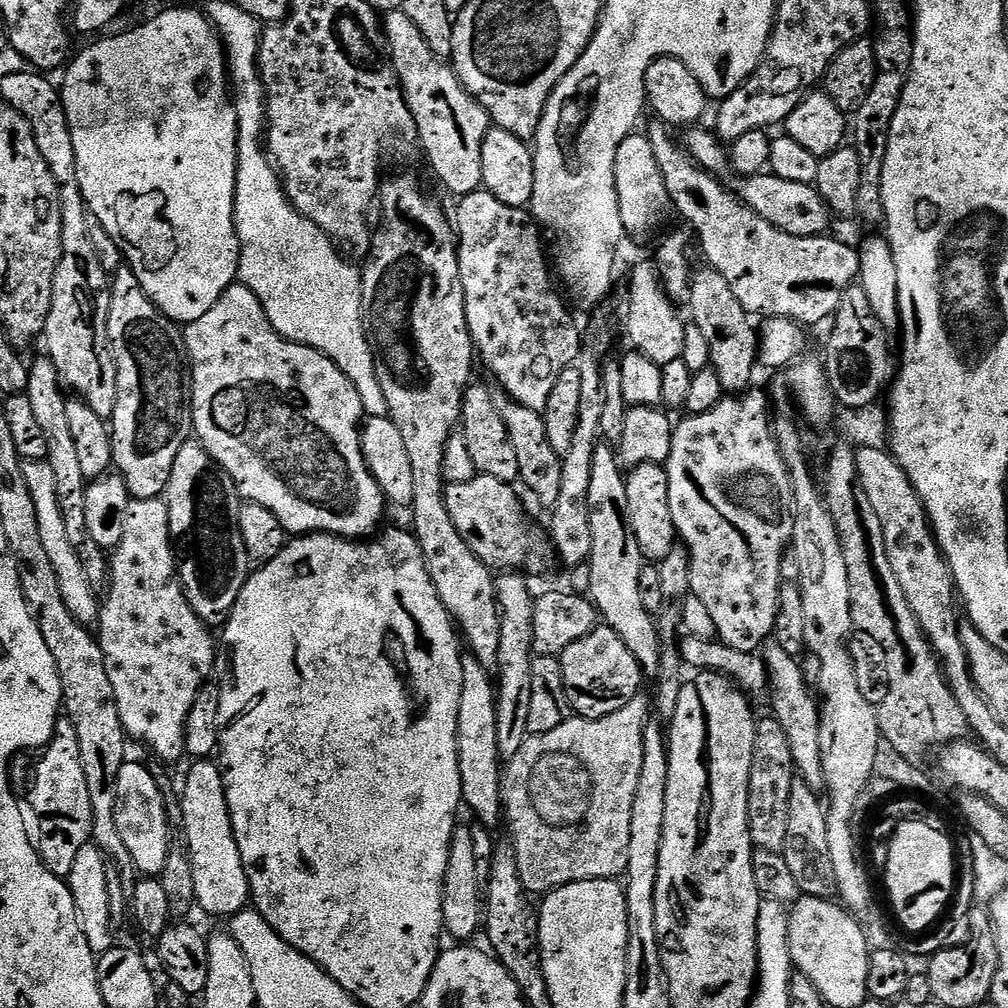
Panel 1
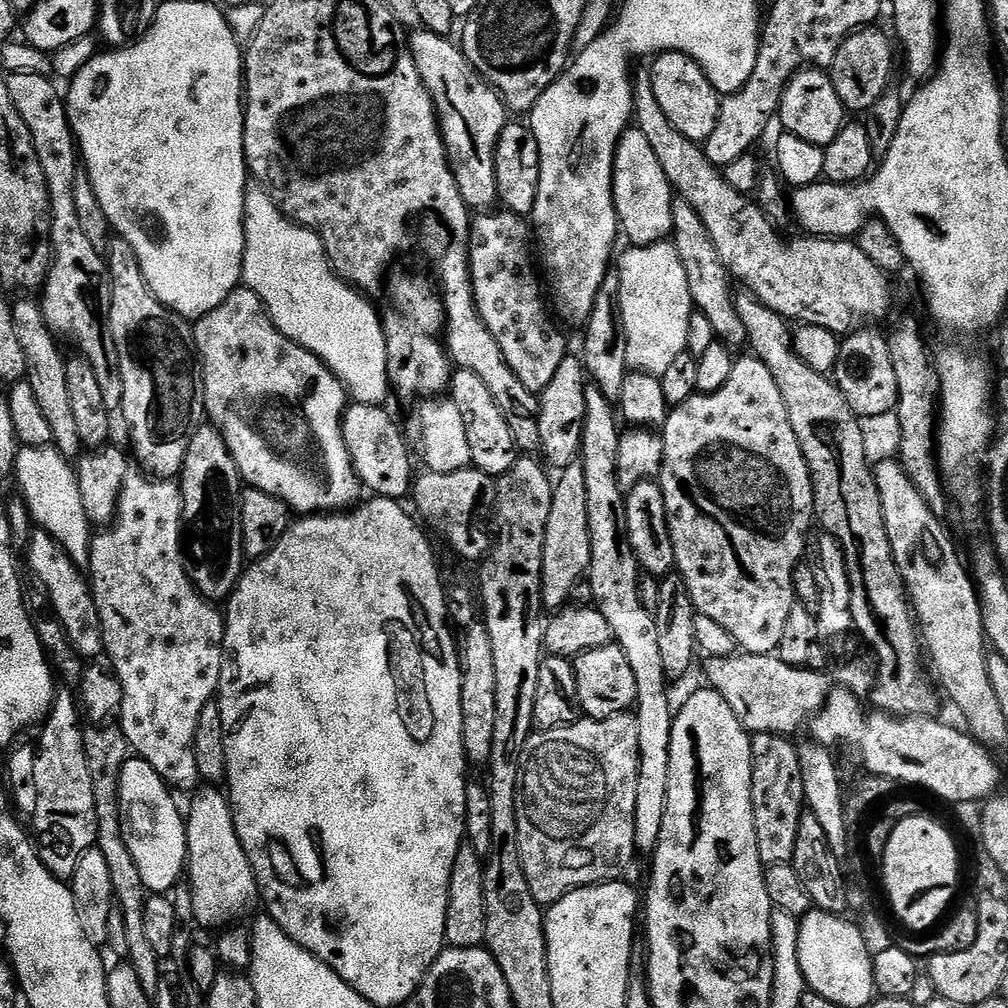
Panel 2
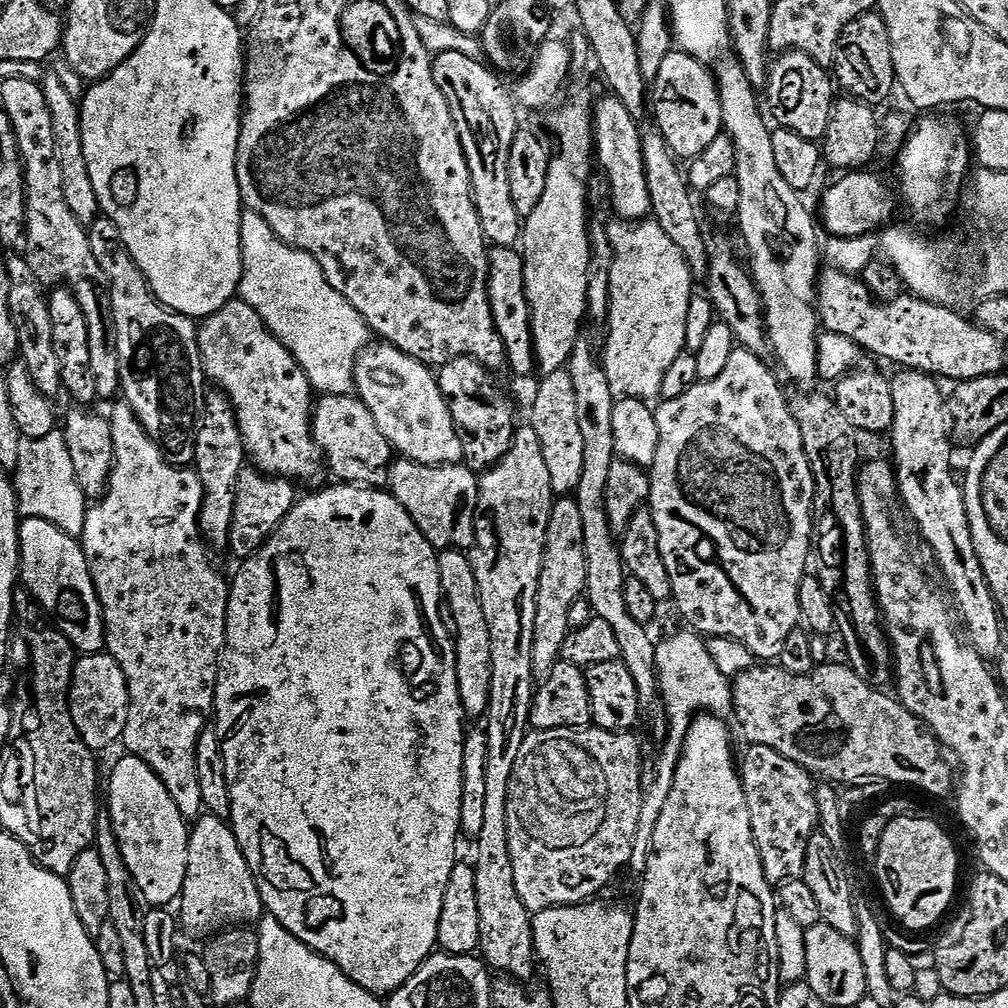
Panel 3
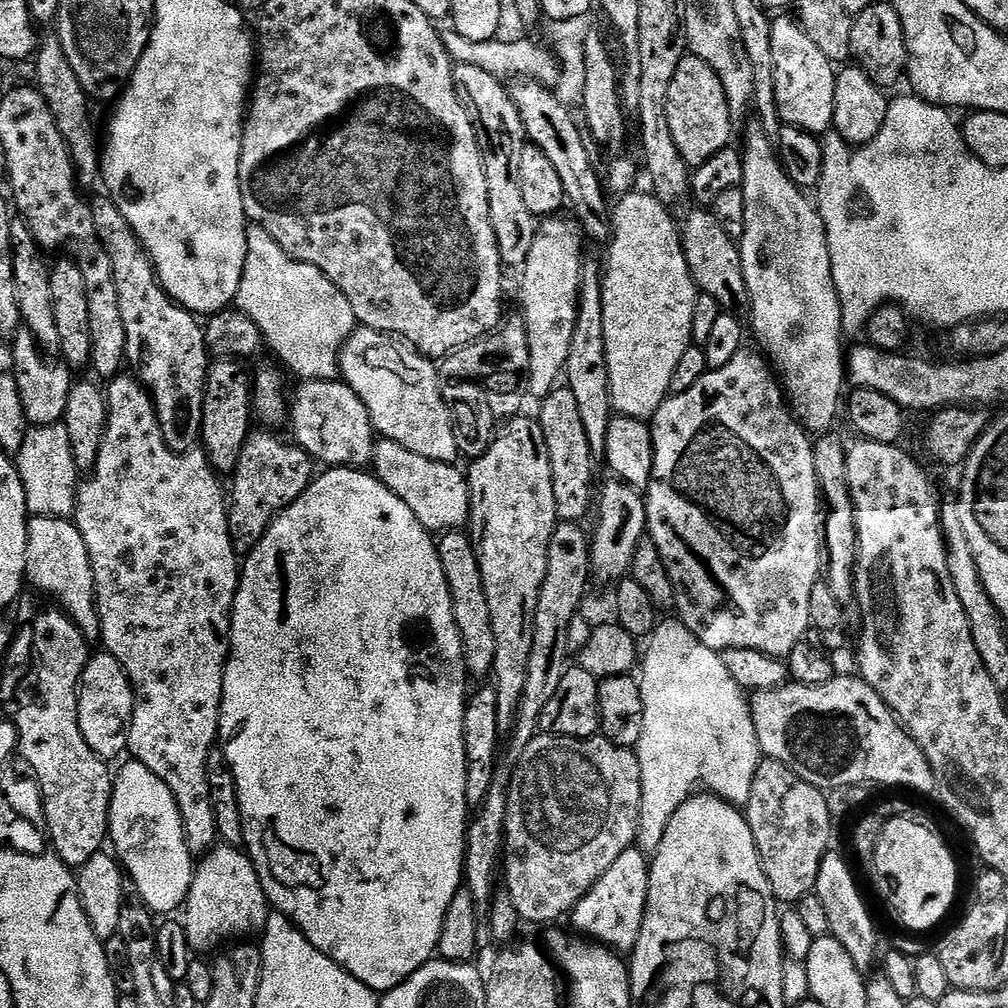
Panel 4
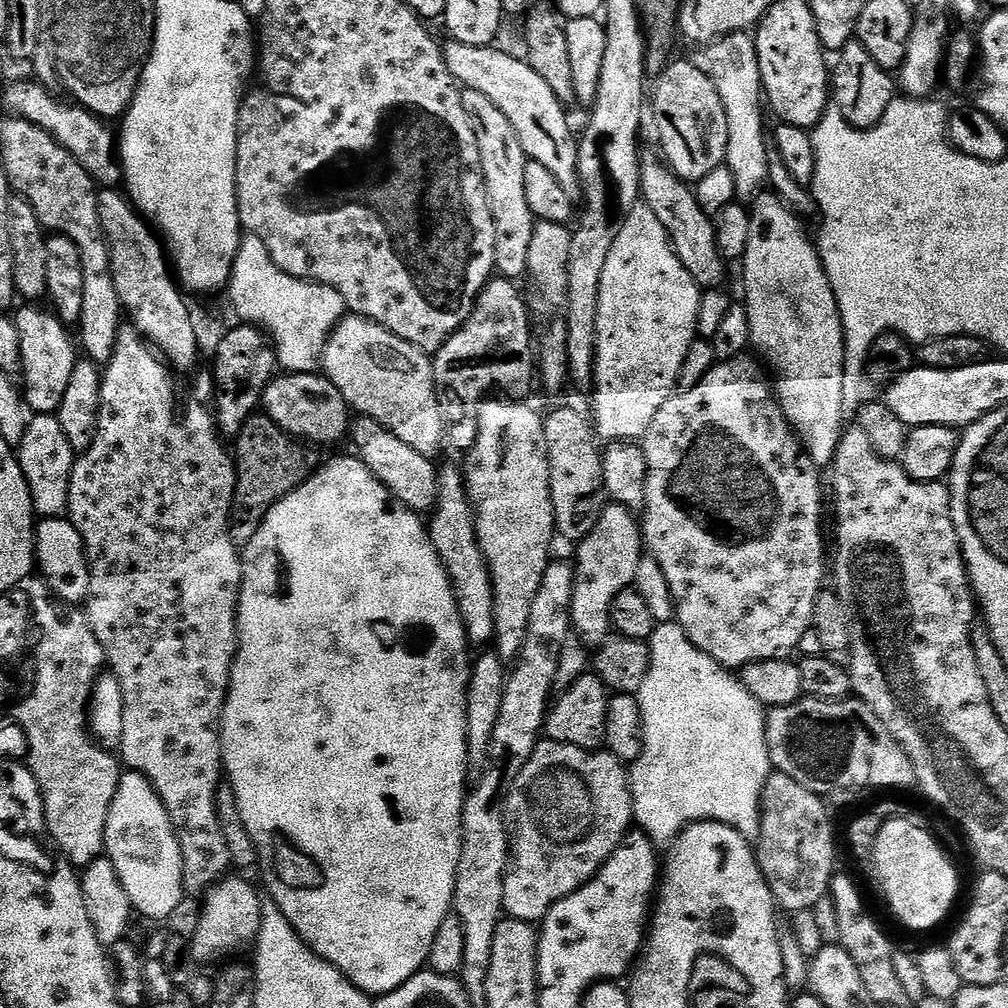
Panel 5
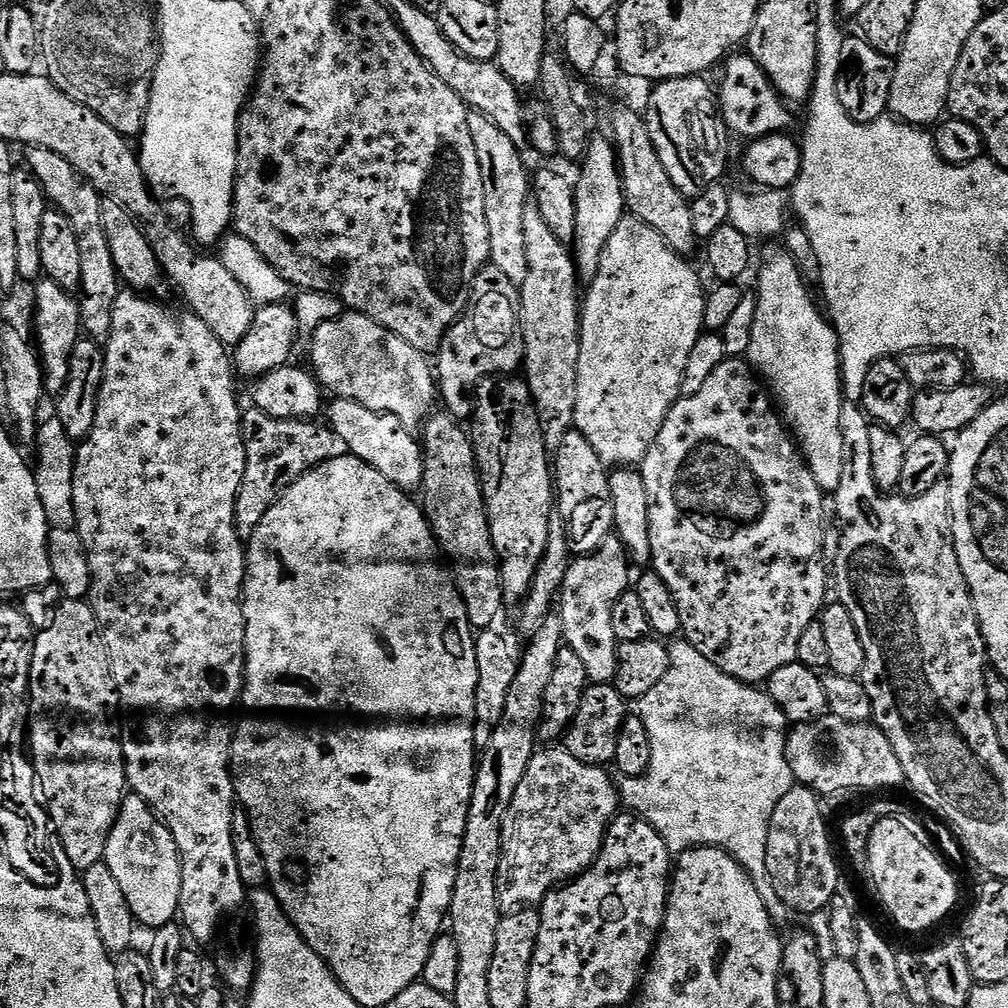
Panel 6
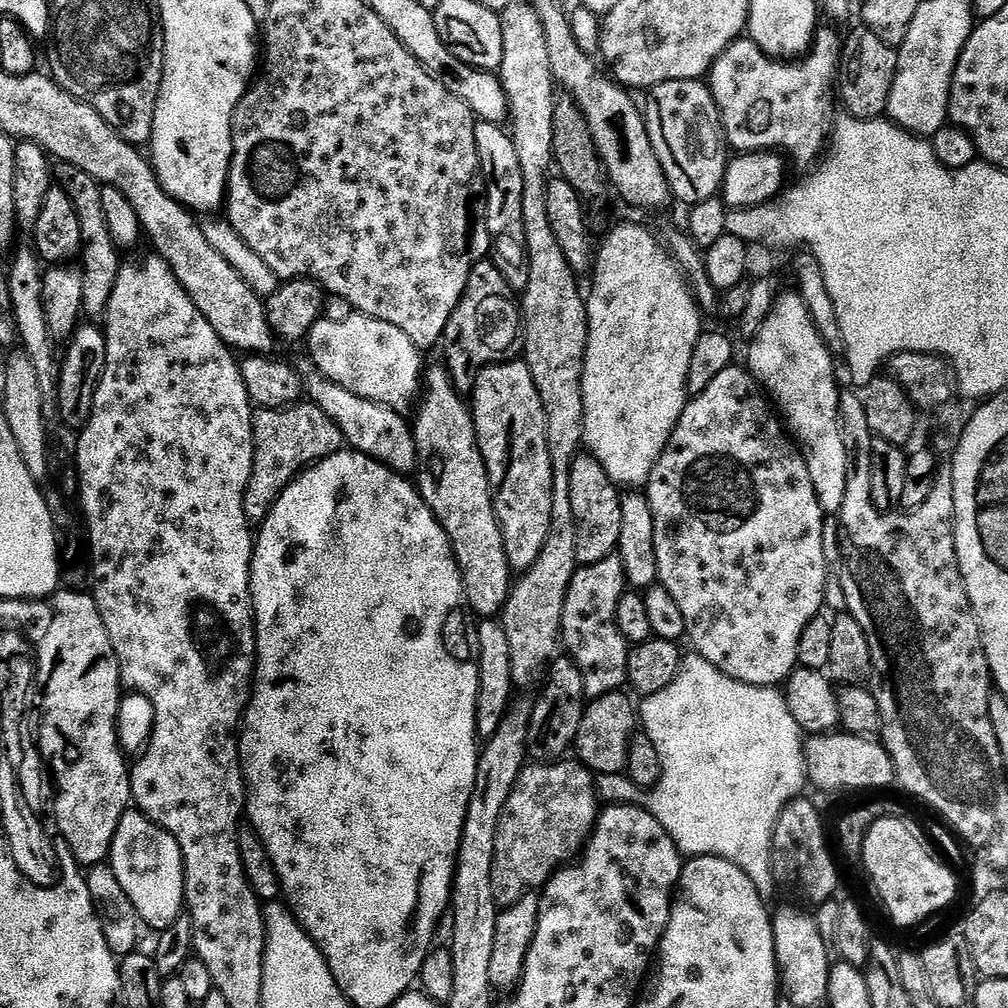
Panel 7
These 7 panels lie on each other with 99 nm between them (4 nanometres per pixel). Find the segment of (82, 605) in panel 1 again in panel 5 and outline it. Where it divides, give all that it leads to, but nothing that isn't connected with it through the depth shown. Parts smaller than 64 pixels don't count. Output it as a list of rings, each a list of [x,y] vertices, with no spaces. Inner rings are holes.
[[[36,414],[29,419],[26,438],[22,438],[18,449],[18,459],[22,474],[30,486],[37,517],[63,517],[68,510],[72,465],[76,463],[78,456],[72,451],[62,430],[59,415]]]

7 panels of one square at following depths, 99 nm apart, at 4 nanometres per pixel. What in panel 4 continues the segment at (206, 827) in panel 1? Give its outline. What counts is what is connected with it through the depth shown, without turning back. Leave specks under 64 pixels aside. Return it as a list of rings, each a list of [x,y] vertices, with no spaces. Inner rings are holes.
[[[221,843],[199,857],[182,909],[182,923],[189,949],[208,952],[218,947],[223,940],[236,942],[248,938],[251,932],[259,933],[263,929],[269,915],[270,905],[256,867],[240,848]]]

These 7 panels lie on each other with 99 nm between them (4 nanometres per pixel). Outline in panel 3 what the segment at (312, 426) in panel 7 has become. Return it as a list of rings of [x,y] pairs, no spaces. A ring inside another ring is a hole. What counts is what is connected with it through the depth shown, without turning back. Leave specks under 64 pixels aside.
[[[255,466],[245,467],[236,487],[236,506],[229,540],[231,551],[236,551],[240,558],[256,555],[276,535],[290,510],[296,507],[296,488],[297,485],[291,480],[284,480],[280,476],[266,476]]]

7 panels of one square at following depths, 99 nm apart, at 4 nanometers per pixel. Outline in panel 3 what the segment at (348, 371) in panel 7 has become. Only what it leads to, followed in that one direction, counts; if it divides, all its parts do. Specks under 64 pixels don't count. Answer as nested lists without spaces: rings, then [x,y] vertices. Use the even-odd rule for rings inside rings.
[[[380,342],[377,345],[377,348],[369,347],[357,361],[356,389],[360,399],[370,410],[370,414],[374,414],[374,422],[378,422],[378,430],[382,430],[382,434],[386,434],[393,449],[405,460],[413,460],[419,464],[429,464],[430,466],[459,465],[464,458],[460,429],[457,428],[454,418],[450,414],[448,403],[440,389],[440,381],[434,375],[433,369],[427,364],[410,358],[392,344]]]

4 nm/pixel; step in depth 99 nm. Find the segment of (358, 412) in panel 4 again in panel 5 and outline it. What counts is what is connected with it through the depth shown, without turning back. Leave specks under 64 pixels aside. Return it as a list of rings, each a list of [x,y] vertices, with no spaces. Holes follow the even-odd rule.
[[[316,372],[277,375],[266,386],[262,408],[281,430],[312,446],[336,444],[350,432],[350,409],[347,402],[327,376]]]

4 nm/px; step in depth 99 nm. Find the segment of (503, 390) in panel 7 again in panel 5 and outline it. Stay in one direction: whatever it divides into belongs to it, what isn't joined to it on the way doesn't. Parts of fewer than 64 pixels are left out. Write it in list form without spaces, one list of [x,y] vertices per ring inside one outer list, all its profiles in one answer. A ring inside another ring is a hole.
[[[488,398],[480,406],[480,421],[478,422],[478,438],[472,449],[466,454],[468,460],[462,464],[462,471],[466,477],[468,486],[468,500],[472,503],[472,511],[476,513],[476,533],[482,554],[488,563],[488,572],[492,576],[492,589],[494,590],[494,652],[505,662],[515,661],[519,656],[522,646],[526,642],[526,630],[530,626],[530,610],[534,607],[534,598],[538,595],[538,586],[542,586],[542,574],[546,574],[552,552],[552,536],[557,535],[556,519],[554,518],[554,506],[550,494],[550,462],[548,461],[548,447],[546,446],[546,434],[544,433],[544,421],[541,413],[536,413],[528,405],[511,398]]]

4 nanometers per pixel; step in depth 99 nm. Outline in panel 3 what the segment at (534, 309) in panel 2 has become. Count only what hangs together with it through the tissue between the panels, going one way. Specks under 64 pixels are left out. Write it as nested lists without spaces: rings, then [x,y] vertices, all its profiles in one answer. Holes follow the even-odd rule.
[[[516,248],[491,249],[488,258],[488,293],[492,303],[492,317],[496,329],[506,346],[508,368],[520,376],[528,376],[537,371],[535,338],[532,336],[532,315],[526,298],[524,285],[524,258]]]

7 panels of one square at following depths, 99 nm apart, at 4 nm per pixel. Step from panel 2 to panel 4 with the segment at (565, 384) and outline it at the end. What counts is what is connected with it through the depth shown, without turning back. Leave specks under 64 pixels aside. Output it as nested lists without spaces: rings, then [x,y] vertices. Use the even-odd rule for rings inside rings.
[[[557,386],[544,400],[539,401],[538,419],[542,434],[546,438],[546,450],[550,450],[550,470],[554,478],[554,502],[556,515],[564,522],[580,522],[594,504],[594,484],[592,488],[592,463],[594,457],[582,418],[578,415],[578,398],[567,386]]]

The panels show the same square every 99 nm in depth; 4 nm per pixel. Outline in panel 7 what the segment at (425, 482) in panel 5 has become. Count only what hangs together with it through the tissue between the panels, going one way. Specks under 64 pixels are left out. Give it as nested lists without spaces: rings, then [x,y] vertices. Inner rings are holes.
[[[309,370],[303,373],[302,388],[307,399],[311,403],[317,404],[342,430],[345,441],[355,451],[365,452],[368,456],[373,456],[382,464],[401,474],[412,474],[416,472],[416,438],[414,428],[399,415],[397,409],[390,408],[386,404],[379,404],[373,400],[360,398],[358,394],[350,394],[342,386],[338,386],[326,378],[322,373]]]

